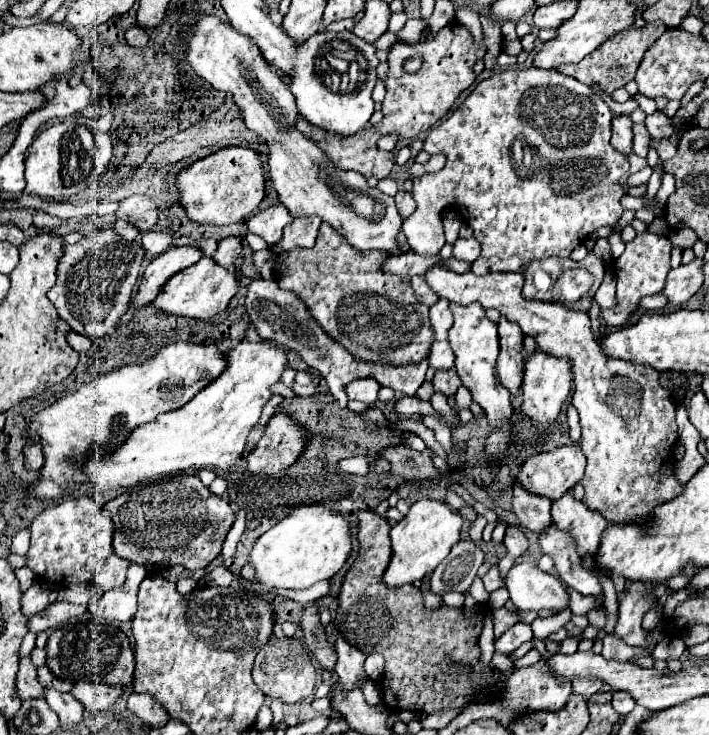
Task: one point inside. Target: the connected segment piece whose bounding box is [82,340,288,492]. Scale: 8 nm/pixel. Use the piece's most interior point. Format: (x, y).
(210, 431)

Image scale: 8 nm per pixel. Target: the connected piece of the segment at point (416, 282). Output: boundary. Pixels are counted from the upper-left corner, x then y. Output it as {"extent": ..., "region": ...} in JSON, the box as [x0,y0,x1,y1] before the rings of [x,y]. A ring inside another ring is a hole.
{"extent":[412,276,440,306],"region":[[[412,276],[412,288],[414,288],[418,302],[424,302],[426,306],[434,306],[440,300],[438,294],[434,294],[434,290],[430,290],[424,276]]]}

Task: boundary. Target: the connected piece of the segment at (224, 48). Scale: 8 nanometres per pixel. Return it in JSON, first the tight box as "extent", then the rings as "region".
{"extent":[186,14,402,254],"region":[[[198,14],[192,38],[186,44],[190,68],[214,90],[230,92],[244,126],[268,144],[268,174],[272,186],[294,218],[320,216],[358,250],[398,254],[396,236],[402,228],[402,218],[394,198],[382,194],[378,188],[366,188],[366,178],[362,174],[338,170],[318,144],[296,130],[298,110],[294,96],[278,72],[262,58],[262,52],[250,36],[240,34],[230,22],[222,22],[216,16]]]}

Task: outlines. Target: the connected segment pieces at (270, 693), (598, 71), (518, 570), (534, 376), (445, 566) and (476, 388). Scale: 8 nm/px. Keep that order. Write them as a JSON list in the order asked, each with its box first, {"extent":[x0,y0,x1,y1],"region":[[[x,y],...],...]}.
[{"extent":[252,638,316,704],"region":[[[296,638],[286,640],[270,640],[256,656],[252,678],[256,686],[264,692],[264,696],[272,700],[282,700],[284,704],[296,704],[310,698],[316,690],[316,670],[312,666],[310,654]]]},{"extent":[556,20,666,94],"region":[[[658,20],[648,22],[644,28],[630,26],[628,30],[624,30],[620,34],[608,38],[602,46],[598,46],[594,52],[590,52],[584,60],[580,60],[576,64],[558,66],[556,72],[566,74],[566,76],[572,76],[572,78],[576,78],[576,80],[580,80],[582,84],[588,84],[588,86],[598,84],[604,94],[612,94],[614,90],[624,88],[630,80],[634,80],[636,70],[638,70],[638,66],[642,62],[644,52],[664,34],[664,30],[666,30],[666,26],[662,22],[658,22]]]},{"extent":[506,562,568,610],"region":[[[534,562],[514,564],[506,574],[506,588],[518,610],[564,610],[568,606],[568,594],[562,582],[542,572]]]},{"extent":[522,350,572,424],"region":[[[542,350],[532,352],[530,356],[524,356],[524,378],[522,378],[522,412],[532,418],[536,424],[550,424],[558,418],[562,404],[566,402],[572,386],[572,370],[570,370],[570,358],[558,358],[552,354],[546,354]]]},{"extent":[432,540,484,592],"region":[[[460,540],[450,554],[442,560],[442,564],[438,564],[438,568],[432,574],[432,592],[448,592],[448,590],[456,590],[456,592],[464,592],[472,586],[472,580],[476,578],[478,566],[484,562],[484,552],[474,544],[474,542],[464,542]]]},{"extent":[448,304,512,458],"region":[[[450,304],[450,310],[454,314],[454,326],[448,332],[448,340],[450,340],[450,346],[456,356],[456,360],[454,360],[456,372],[462,380],[462,384],[470,390],[474,402],[478,402],[482,406],[490,426],[494,428],[494,432],[490,434],[490,438],[486,442],[486,452],[492,458],[502,458],[506,452],[506,446],[508,446],[506,430],[508,430],[508,416],[512,414],[512,406],[508,400],[510,392],[498,382],[498,376],[496,376],[496,358],[498,358],[498,350],[500,350],[496,324],[486,318],[484,308],[478,304],[470,304],[470,306]]]}]

